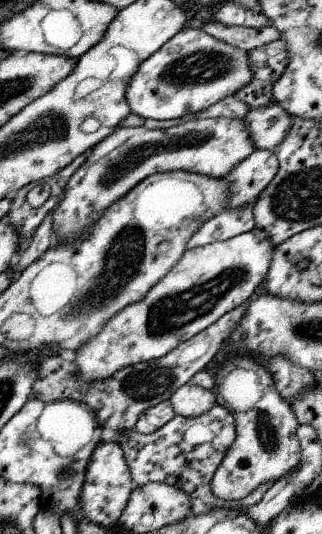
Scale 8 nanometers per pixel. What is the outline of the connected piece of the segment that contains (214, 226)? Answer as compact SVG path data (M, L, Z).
M254 202L243 206L222 210L206 220L185 243L185 249L203 246L215 241L227 240L254 228L252 208Z

